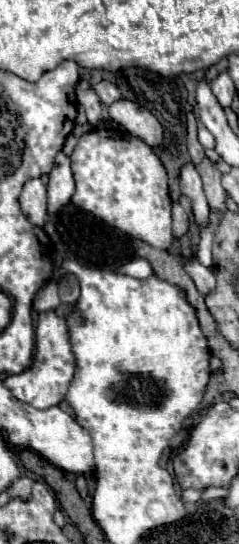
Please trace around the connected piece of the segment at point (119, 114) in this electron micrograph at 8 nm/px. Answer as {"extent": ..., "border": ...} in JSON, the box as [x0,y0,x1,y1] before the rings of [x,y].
{"extent":[110,101,164,149],"border":[[[120,101],[120,103],[116,103],[116,107],[112,105],[110,113],[112,113],[112,119],[120,127],[124,127],[132,137],[146,141],[146,145],[150,145],[154,149],[162,145],[162,139],[164,139],[162,125],[142,105],[132,103],[132,101]]]}

